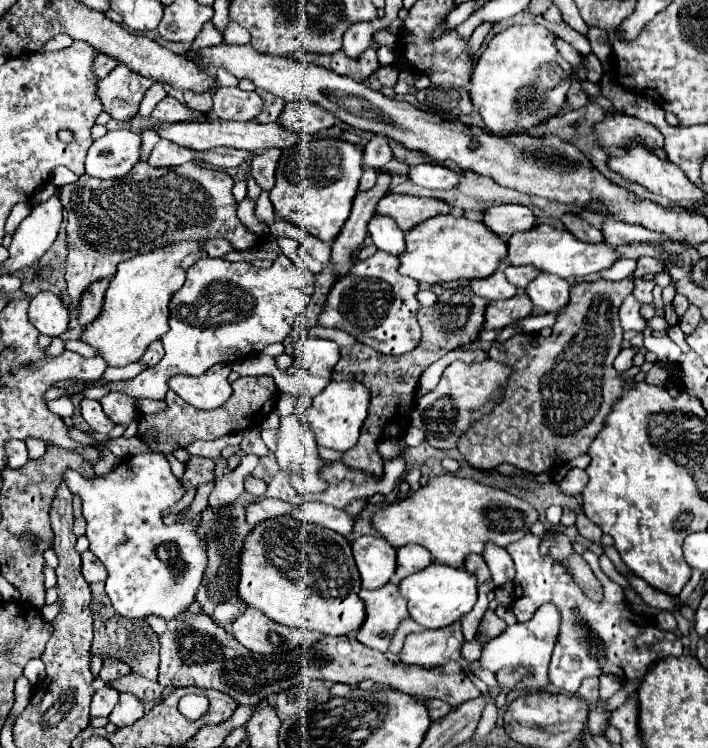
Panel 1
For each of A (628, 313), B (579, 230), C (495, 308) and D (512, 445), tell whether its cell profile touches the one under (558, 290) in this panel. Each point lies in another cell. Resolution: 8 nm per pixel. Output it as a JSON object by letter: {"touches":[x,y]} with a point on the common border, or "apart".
{"A":"apart","B":"apart","C":{"touches":[529,298]},"D":{"touches":[568,294]}}

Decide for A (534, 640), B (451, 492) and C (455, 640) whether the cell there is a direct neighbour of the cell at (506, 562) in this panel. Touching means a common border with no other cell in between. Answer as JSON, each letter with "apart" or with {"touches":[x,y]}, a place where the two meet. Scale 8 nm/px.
{"A":"apart","B":{"touches":[493,544]},"C":"apart"}

